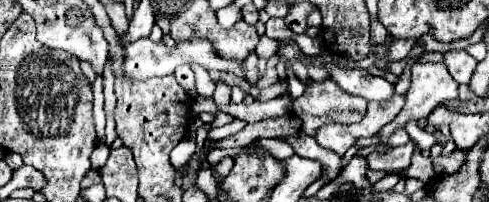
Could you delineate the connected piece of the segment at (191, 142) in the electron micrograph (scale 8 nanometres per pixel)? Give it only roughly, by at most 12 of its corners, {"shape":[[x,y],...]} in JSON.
{"shape":[[195,134],[187,136],[171,152],[173,166],[181,168],[197,150]]}

